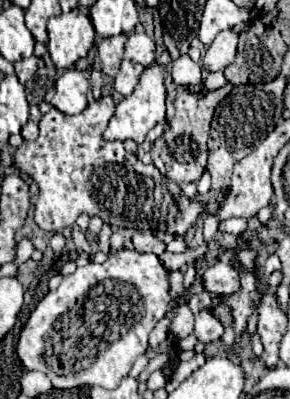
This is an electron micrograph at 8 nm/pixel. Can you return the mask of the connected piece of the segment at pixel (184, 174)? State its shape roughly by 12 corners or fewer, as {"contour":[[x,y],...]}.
{"contour":[[233,84],[197,98],[181,90],[175,116],[151,148],[155,168],[177,184],[207,168],[217,104]]}

